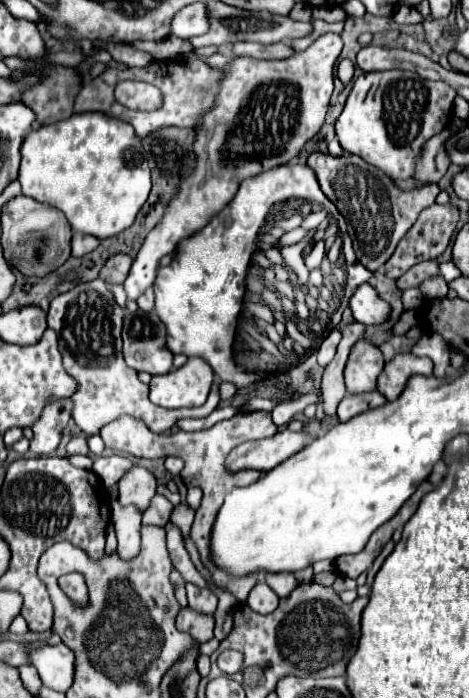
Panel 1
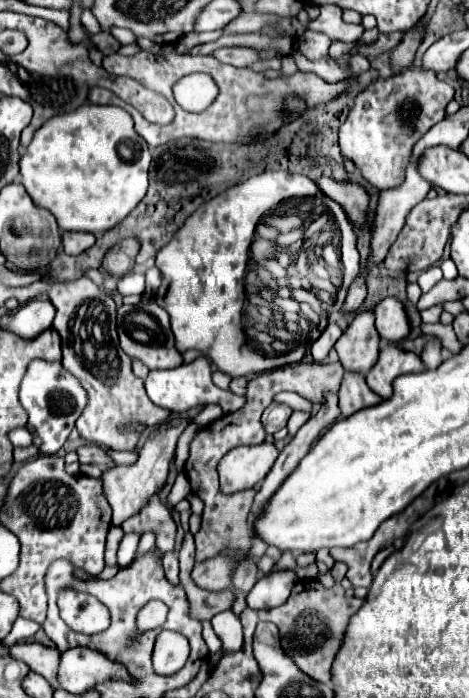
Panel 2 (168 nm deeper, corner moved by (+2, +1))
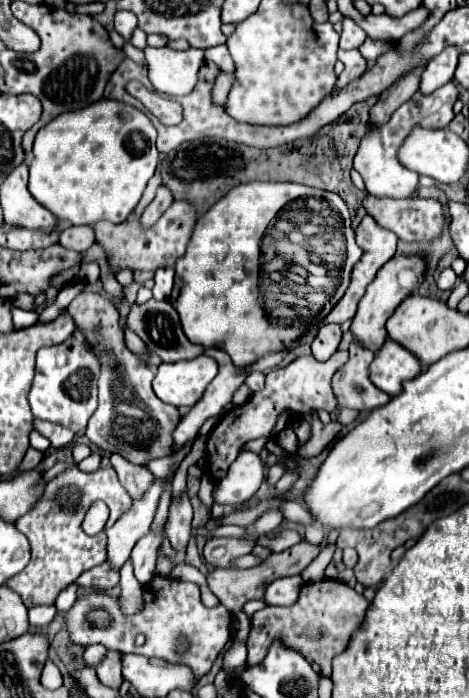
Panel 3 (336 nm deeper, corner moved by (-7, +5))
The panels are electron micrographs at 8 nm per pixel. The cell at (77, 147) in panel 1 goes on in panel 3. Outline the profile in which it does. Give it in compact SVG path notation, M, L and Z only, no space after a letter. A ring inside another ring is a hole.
M99 100L81 110L65 112L37 132L29 158L29 192L51 214L55 214L59 222L93 226L101 220L109 220L113 224L121 224L133 212L149 178L155 174L159 164L155 140L157 130L153 128L151 120L137 108L119 100Z

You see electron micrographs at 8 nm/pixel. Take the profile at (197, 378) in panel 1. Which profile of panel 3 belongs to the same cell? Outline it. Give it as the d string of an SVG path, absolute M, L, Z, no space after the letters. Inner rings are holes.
M205 354L175 362L161 364L153 380L153 390L159 400L173 406L193 406L205 392L207 384L217 374L217 362Z

